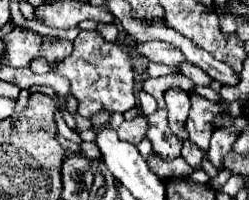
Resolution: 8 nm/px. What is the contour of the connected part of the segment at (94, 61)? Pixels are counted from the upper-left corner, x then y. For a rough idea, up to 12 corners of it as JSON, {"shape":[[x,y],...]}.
{"shape":[[80,31],[56,73],[78,115],[136,107],[130,51]]}

